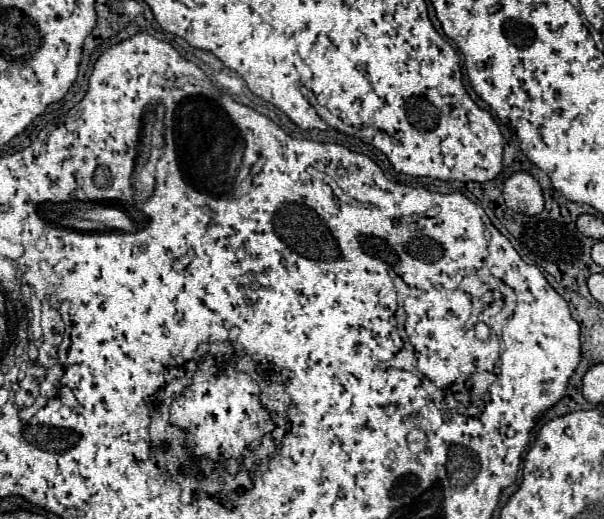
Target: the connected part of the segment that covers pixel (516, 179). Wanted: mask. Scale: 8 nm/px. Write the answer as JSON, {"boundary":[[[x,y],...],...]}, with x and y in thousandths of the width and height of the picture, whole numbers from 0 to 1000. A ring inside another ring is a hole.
{"boundary":[[[854,331],[834,351],[838,397],[858,412],[887,416],[901,405],[894,355],[874,331]]]}

